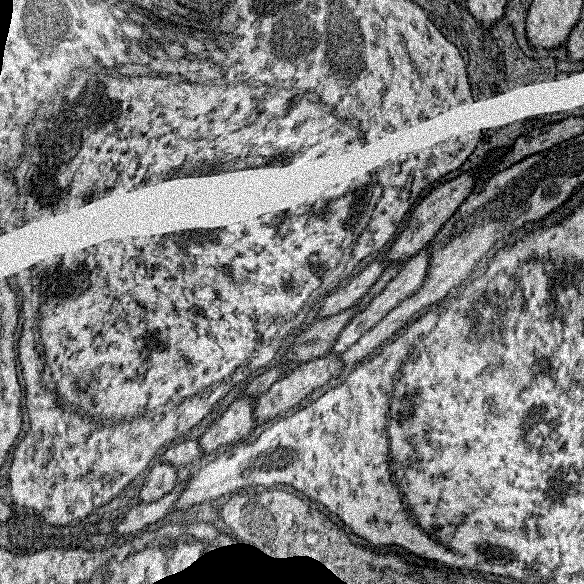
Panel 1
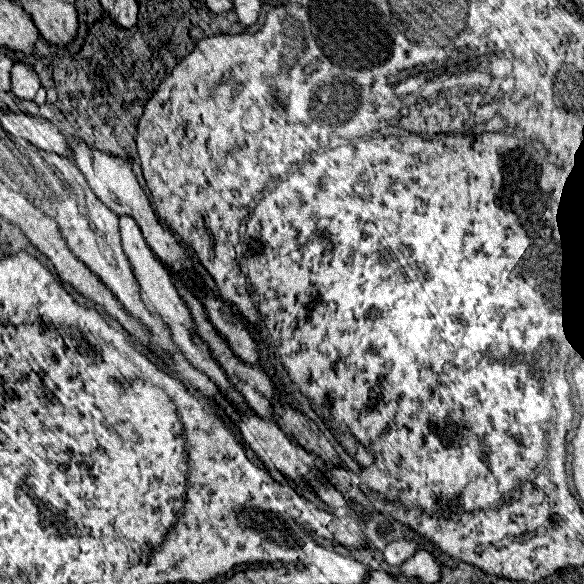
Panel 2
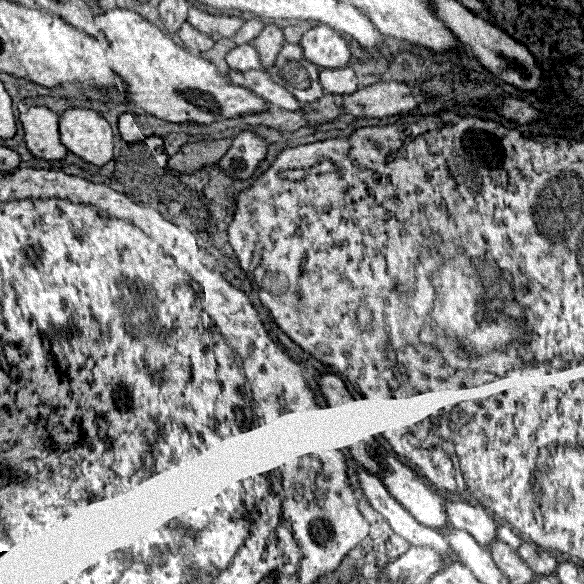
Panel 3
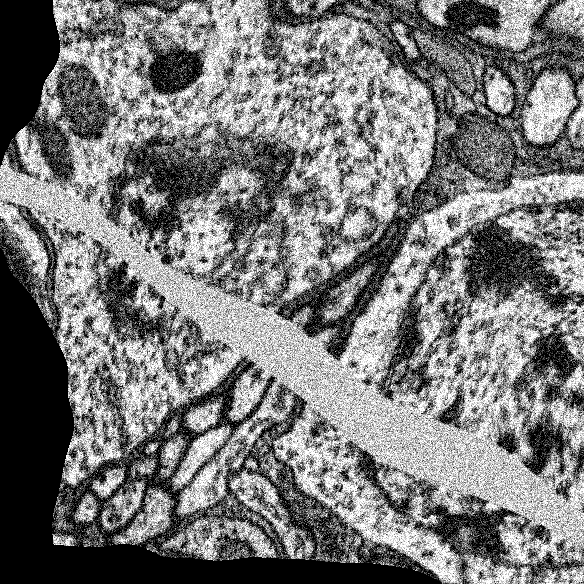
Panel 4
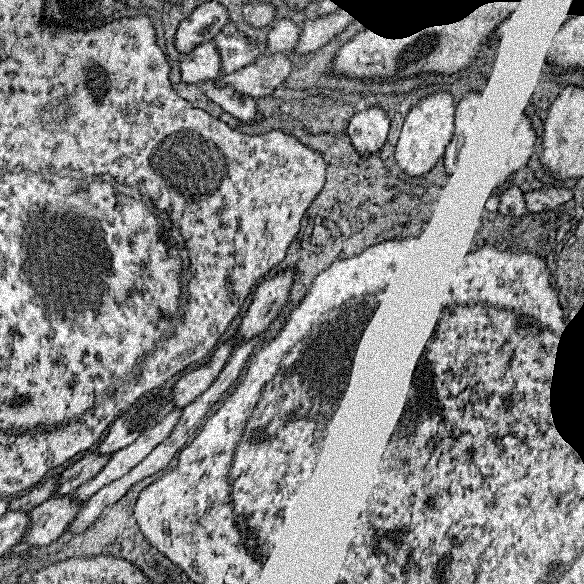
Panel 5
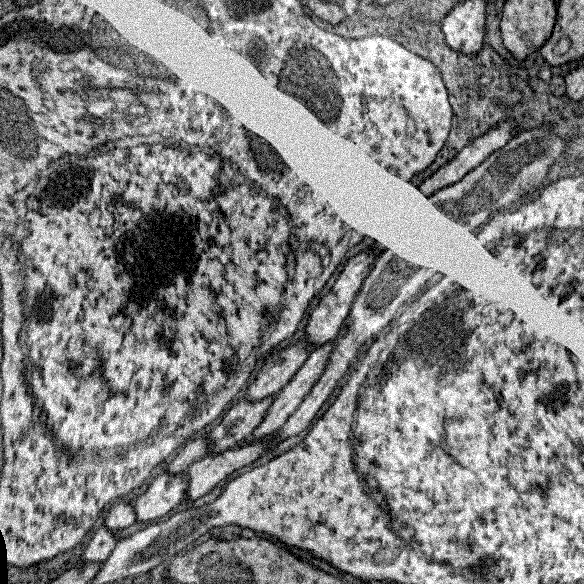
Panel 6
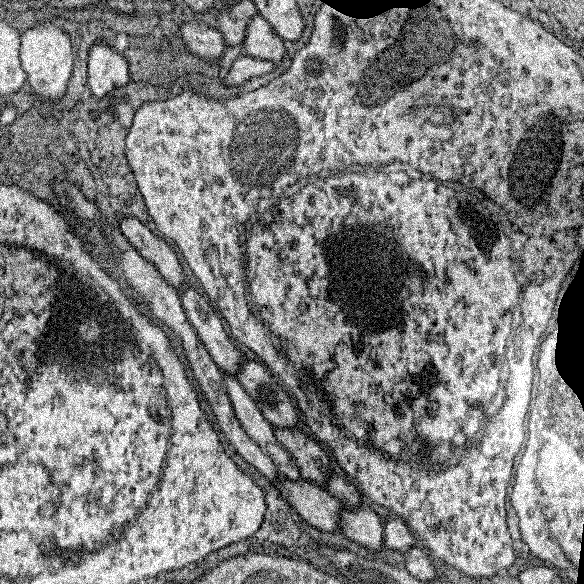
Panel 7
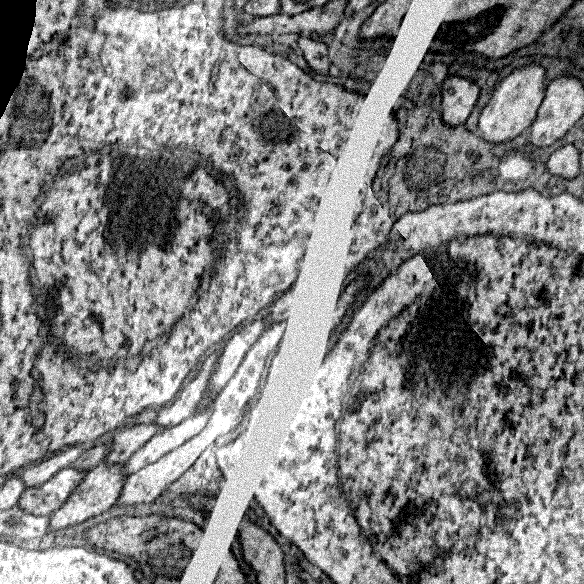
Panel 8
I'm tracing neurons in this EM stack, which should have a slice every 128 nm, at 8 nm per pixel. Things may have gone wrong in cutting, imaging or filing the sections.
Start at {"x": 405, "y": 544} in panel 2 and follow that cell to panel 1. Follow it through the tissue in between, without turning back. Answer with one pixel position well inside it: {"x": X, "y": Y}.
{"x": 183, "y": 454}

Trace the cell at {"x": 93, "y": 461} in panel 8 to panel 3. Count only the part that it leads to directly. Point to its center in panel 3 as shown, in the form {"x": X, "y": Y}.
{"x": 541, "y": 563}

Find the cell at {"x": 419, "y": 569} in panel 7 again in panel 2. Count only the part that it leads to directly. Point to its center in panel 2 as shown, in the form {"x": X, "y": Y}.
{"x": 420, "y": 568}

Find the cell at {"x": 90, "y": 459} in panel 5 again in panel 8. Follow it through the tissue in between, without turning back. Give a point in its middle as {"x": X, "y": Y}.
{"x": 128, "y": 443}

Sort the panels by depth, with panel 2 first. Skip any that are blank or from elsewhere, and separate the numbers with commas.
2, 1, 6, 7, 5, 8, 4, 3

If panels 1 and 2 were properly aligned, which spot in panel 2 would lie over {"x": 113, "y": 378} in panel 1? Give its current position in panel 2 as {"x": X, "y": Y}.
{"x": 478, "y": 459}

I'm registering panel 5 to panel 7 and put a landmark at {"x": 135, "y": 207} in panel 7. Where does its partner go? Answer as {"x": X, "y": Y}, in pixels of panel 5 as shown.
{"x": 310, "y": 232}

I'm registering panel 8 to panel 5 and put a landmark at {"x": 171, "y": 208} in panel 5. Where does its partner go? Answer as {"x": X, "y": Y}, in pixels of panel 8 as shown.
{"x": 255, "y": 163}

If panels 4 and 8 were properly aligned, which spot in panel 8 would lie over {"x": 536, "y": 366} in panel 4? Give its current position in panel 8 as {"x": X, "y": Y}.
{"x": 467, "y": 486}

